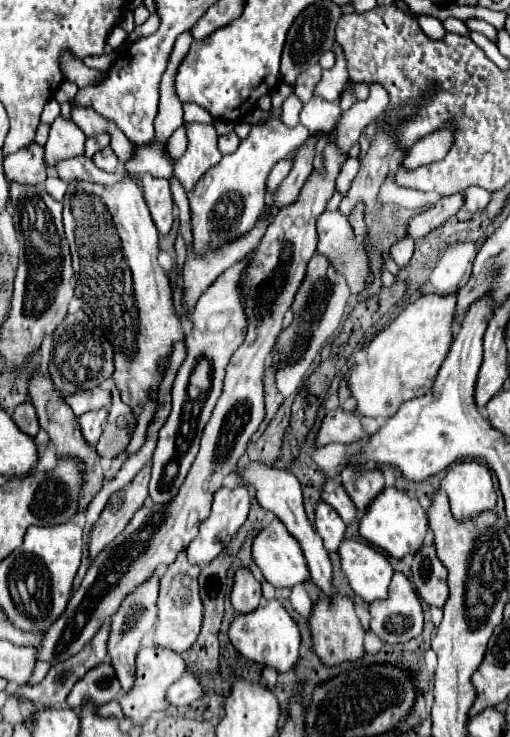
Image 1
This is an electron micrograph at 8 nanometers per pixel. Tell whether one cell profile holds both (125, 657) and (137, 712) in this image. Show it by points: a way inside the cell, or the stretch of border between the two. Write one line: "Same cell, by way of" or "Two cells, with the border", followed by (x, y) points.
Two cells, with the border (122, 692), (129, 692), (130, 688), (133, 686), (134, 676), (136, 673), (135, 659), (137, 653), (140, 651), (140, 648), (142, 648), (144, 644)

